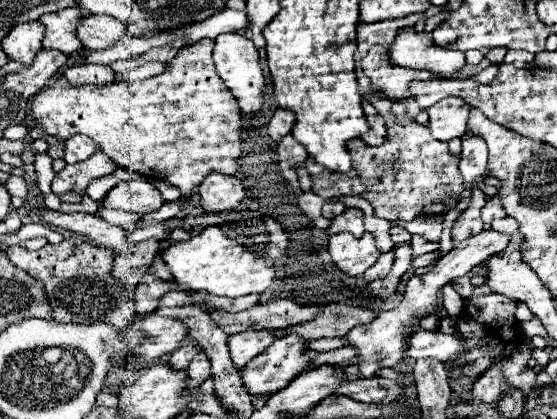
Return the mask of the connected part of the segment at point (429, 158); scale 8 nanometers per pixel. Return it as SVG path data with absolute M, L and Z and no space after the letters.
M399 118L387 122L387 140L377 150L363 140L349 140L353 166L349 172L329 172L315 160L307 160L305 168L313 178L311 190L323 198L339 196L363 196L375 210L375 216L385 220L413 220L419 216L447 214L461 198L463 176L459 172L459 156L449 152L445 142L431 136L427 126L413 122L409 128L401 128Z

